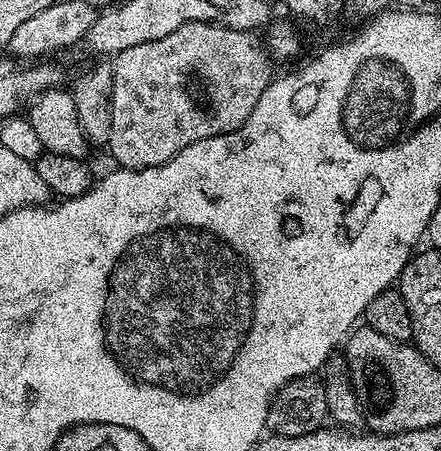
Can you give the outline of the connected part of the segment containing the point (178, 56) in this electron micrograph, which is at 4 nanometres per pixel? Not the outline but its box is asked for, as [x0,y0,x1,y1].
[106,22,274,170]

